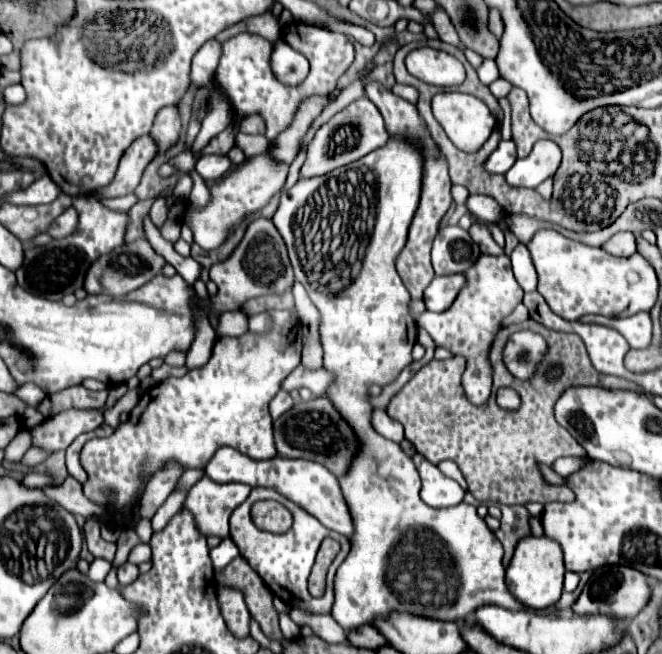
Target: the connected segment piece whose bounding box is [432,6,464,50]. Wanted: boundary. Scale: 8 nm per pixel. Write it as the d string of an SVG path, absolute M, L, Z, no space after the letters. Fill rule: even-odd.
M438 6L436 12L432 14L432 22L434 22L434 28L436 28L436 32L438 32L438 36L440 36L442 42L452 44L452 46L464 50L464 46L460 44L460 38L456 36L456 30L452 28L452 22L448 20L448 14L444 12L442 6Z

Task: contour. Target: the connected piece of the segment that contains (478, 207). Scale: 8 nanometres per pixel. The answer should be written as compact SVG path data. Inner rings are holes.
M470 196L466 208L486 222L498 222L504 218L504 210L500 210L500 204L490 196Z

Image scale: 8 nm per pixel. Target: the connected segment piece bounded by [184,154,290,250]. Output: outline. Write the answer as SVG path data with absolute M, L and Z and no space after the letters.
M266 154L254 156L250 158L250 162L230 174L226 174L214 188L210 188L212 194L212 202L192 214L184 214L188 218L188 224L194 232L194 242L204 248L204 250L214 250L218 248L230 234L230 228L234 224L238 224L244 216L258 212L262 206L266 206L266 202L282 190L286 176L288 176L288 164L280 162L280 160L272 160Z

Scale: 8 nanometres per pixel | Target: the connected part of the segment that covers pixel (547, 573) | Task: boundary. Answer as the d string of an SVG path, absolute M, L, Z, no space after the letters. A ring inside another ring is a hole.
M524 536L518 540L512 562L506 570L506 584L510 592L528 608L548 608L560 600L562 582L564 582L564 556L560 552L560 544L556 540L548 540L546 536Z

